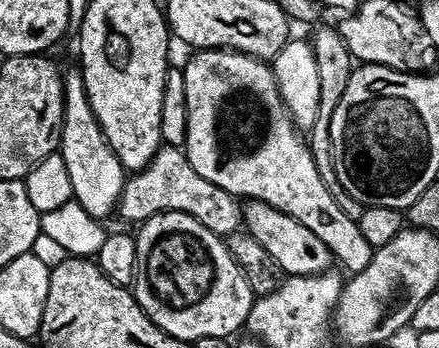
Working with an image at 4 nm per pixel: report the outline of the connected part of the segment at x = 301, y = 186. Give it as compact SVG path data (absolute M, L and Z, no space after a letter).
M201 48L194 54L197 55L183 66L189 88L187 136L183 149L189 157L191 168L195 168L203 180L211 180L211 184L223 188L238 199L266 202L271 204L271 208L303 224L303 228L311 228L311 232L315 232L315 236L327 244L339 266L341 262L342 271L349 270L350 275L363 272L363 268L371 264L375 248L367 244L363 232L359 232L356 217L341 210L328 184L321 179L321 170L308 144L301 139L302 131L293 123L293 117L289 115L289 109L281 98L272 65L228 48Z

